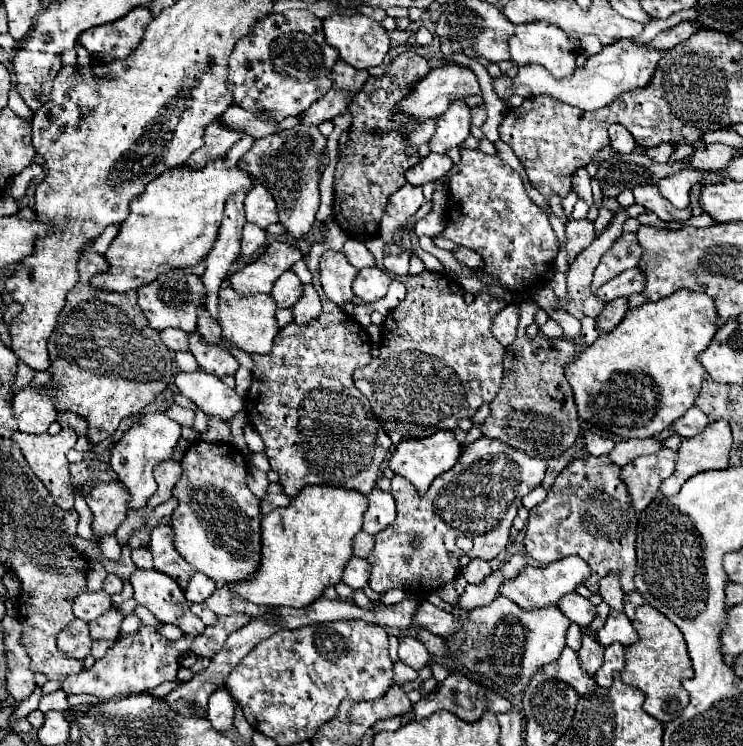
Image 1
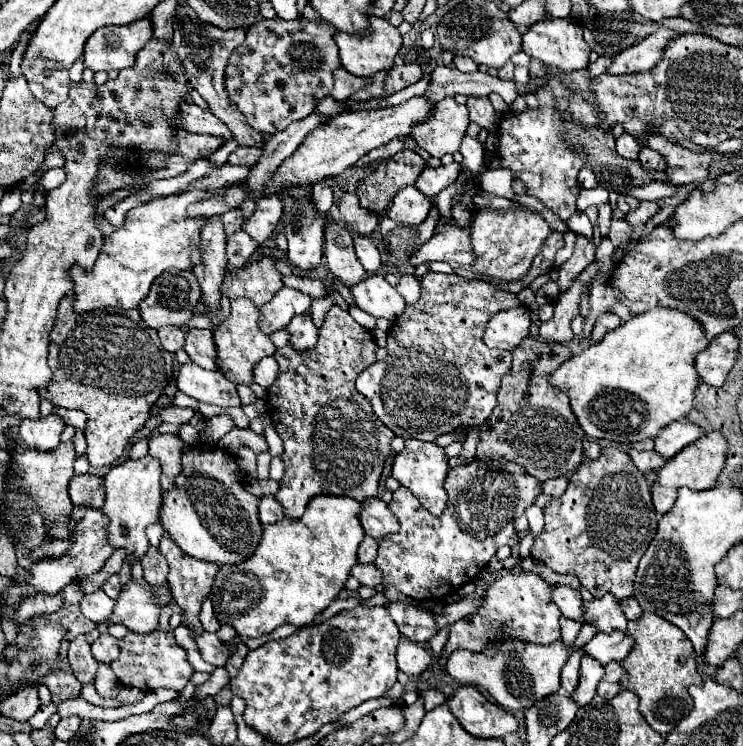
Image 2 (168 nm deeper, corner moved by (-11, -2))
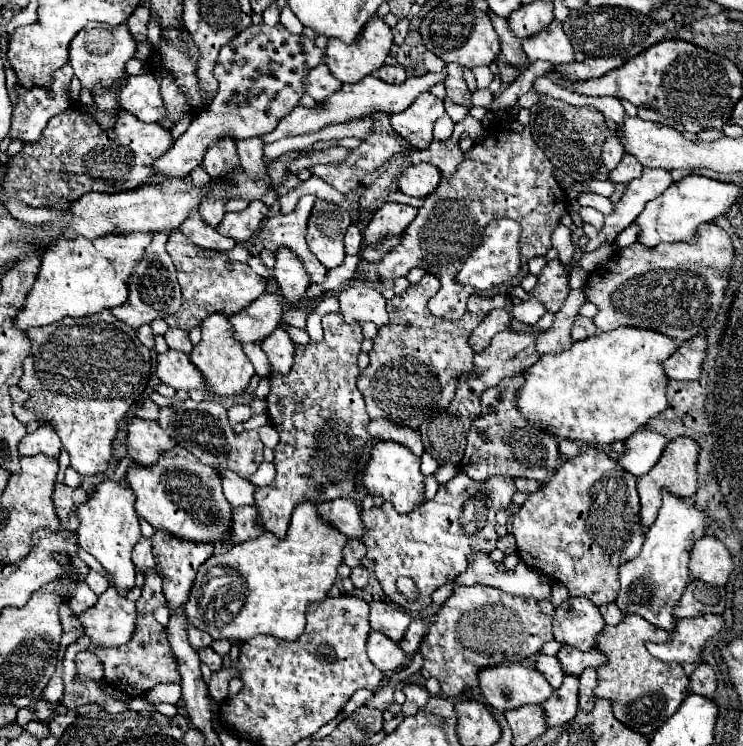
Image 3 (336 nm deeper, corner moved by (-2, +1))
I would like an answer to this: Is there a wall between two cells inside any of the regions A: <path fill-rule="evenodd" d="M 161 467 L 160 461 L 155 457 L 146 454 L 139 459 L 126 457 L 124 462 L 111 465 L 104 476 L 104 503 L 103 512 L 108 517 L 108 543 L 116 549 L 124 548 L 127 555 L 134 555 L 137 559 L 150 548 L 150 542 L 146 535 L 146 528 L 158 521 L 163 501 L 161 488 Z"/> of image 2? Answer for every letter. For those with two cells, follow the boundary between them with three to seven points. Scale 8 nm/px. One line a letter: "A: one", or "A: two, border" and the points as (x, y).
A: one

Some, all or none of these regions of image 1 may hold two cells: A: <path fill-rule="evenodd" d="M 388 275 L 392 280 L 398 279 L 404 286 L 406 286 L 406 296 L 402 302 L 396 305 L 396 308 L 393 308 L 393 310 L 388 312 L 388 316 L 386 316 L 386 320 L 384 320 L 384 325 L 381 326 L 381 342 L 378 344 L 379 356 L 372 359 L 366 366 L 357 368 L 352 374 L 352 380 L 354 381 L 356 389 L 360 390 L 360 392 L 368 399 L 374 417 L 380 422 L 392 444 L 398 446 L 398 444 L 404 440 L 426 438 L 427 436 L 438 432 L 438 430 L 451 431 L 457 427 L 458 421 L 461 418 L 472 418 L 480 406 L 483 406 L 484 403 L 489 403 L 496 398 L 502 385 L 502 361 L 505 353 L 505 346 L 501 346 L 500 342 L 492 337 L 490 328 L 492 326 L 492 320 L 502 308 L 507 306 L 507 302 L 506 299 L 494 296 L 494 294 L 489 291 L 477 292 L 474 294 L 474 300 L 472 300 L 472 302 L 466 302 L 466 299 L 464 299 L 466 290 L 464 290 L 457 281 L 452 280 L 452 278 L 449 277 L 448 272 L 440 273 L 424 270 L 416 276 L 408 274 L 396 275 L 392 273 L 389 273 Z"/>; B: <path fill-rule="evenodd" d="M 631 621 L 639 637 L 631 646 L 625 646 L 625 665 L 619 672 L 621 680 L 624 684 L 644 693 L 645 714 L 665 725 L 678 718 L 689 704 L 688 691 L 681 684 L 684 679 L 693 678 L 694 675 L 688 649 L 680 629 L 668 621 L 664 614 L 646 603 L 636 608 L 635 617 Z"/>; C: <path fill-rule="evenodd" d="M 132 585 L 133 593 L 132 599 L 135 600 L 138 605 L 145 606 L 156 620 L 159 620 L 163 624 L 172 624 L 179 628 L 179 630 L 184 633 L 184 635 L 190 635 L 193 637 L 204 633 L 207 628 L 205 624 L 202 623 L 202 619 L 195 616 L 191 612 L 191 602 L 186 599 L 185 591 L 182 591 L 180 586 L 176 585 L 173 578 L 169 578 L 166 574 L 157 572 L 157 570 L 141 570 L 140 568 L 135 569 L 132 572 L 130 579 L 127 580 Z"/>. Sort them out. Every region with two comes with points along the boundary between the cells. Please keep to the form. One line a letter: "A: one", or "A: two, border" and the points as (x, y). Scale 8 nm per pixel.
A: one
B: one
C: one

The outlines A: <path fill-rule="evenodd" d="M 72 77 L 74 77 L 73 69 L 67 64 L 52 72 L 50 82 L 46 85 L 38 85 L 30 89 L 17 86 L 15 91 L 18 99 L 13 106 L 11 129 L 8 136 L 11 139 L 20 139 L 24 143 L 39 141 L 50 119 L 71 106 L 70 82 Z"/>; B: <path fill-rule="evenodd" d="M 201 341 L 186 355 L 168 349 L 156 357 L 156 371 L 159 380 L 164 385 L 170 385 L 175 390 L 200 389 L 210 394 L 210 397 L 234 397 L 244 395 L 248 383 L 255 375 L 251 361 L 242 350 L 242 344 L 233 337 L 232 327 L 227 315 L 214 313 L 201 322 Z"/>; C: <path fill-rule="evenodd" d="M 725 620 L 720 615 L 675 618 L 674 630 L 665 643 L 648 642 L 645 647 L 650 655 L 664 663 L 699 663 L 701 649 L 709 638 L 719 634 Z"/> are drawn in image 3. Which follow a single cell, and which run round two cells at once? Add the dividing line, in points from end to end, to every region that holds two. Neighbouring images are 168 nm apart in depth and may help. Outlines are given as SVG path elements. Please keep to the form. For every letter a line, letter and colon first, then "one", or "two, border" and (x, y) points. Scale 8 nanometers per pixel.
A: one
B: two, border (189, 355), (189, 362), (202, 374), (208, 392)
C: one

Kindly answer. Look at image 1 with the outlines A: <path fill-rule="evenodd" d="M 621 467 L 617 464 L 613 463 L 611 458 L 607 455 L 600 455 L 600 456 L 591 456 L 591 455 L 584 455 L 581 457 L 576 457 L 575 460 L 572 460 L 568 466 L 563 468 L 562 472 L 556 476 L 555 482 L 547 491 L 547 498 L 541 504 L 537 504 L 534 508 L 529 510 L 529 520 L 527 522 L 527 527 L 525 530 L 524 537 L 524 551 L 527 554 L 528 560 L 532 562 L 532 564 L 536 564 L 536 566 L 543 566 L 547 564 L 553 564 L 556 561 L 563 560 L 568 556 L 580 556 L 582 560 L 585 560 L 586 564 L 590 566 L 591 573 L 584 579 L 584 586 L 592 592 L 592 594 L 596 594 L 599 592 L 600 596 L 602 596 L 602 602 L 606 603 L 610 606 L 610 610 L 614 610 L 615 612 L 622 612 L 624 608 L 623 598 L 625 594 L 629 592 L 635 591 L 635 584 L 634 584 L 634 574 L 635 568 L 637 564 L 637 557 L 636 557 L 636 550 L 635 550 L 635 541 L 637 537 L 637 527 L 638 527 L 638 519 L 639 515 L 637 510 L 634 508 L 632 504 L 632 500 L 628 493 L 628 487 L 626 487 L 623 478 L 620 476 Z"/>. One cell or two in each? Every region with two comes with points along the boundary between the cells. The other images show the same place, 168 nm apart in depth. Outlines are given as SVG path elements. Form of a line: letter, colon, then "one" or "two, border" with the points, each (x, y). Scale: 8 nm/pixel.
A: two, border (597, 591), (598, 581), (605, 575), (612, 574), (619, 580), (621, 591), (624, 594)

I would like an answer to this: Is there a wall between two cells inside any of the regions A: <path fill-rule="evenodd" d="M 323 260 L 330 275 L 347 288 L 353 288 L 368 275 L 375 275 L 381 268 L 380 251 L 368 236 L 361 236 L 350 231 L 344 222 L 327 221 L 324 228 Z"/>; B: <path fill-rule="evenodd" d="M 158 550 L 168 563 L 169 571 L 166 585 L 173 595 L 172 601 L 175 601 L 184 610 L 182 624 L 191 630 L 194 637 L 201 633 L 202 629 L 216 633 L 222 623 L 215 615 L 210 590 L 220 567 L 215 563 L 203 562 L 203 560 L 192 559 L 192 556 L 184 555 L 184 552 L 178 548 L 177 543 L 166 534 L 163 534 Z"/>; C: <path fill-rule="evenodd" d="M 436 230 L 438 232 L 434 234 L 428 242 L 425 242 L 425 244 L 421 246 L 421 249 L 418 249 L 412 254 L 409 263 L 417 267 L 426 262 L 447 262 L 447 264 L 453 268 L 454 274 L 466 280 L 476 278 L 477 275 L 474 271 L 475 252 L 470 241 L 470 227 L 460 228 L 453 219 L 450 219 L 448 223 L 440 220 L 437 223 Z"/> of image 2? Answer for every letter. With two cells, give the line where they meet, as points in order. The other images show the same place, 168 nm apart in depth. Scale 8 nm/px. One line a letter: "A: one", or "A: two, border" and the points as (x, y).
A: two, border (352, 233), (354, 254), (368, 274)
B: two, border (209, 592), (201, 603), (198, 615), (202, 628)
C: one

